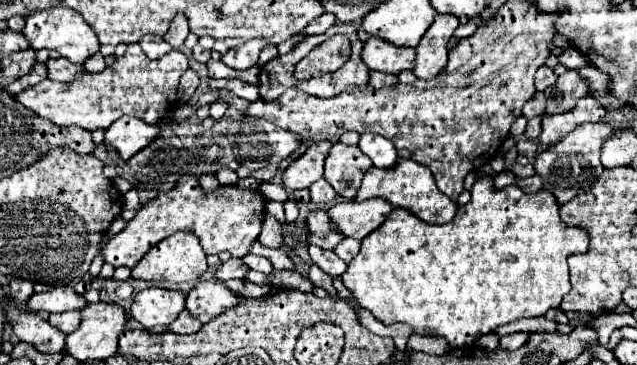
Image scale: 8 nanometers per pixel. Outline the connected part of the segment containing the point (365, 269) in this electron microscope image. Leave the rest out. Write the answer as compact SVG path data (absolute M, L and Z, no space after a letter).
M481 177L475 181L473 191L471 191L471 201L463 207L457 209L457 215L445 223L445 225L431 225L431 223L423 223L419 217L415 217L413 213L409 213L407 209L393 209L391 217L387 217L387 221L375 229L375 233L369 233L363 239L361 251L351 259L349 263L349 271L341 277L343 285L351 291L353 299L363 307L369 309L381 323L385 325L393 325L393 323L407 323L411 325L419 335L427 335L433 333L435 337L445 337L449 341L451 347L463 347L463 345L471 345L477 337L491 333L495 327L517 321L521 317L541 317L545 315L549 309L559 307L563 297L571 291L570 275L567 265L567 257L575 255L575 253L585 253L589 249L589 233L579 229L579 227L569 227L559 219L559 203L555 201L553 193L549 191L537 191L535 195L525 195L517 189L517 197L515 193L509 193L511 187L505 189L495 189L493 187L493 177Z

